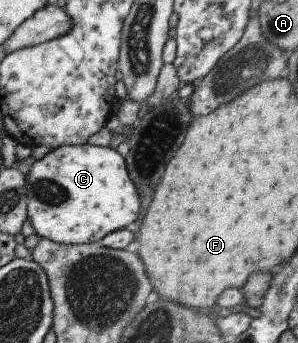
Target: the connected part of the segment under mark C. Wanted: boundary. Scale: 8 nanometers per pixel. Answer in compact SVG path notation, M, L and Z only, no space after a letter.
M91 144L57 146L35 160L25 175L27 219L38 238L62 244L97 243L104 235L127 227L139 217L139 195L127 177L124 157L115 148Z

